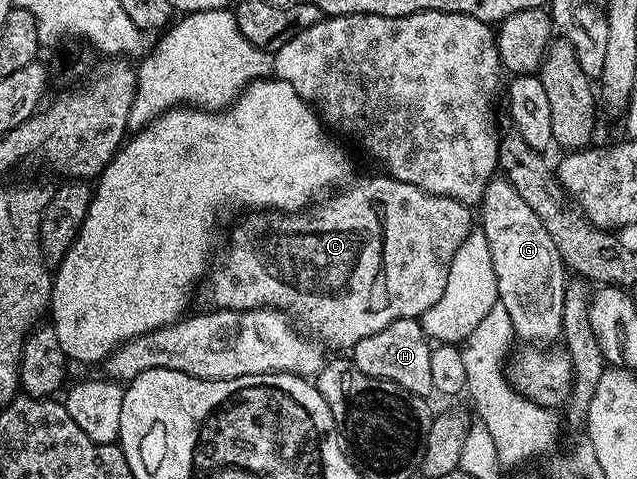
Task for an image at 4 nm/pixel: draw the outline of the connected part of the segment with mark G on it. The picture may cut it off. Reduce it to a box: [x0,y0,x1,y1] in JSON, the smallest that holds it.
[479,178,567,344]

